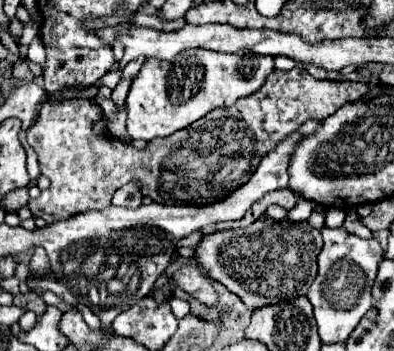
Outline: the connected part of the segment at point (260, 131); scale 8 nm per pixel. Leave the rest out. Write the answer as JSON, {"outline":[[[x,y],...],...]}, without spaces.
{"outline":[[[293,68],[289,72],[283,72],[283,70],[273,70],[269,76],[267,76],[267,82],[255,90],[255,94],[249,94],[247,98],[241,98],[239,102],[235,102],[235,106],[229,106],[229,108],[219,108],[219,110],[213,110],[211,114],[207,114],[207,118],[199,118],[199,122],[193,122],[191,126],[187,126],[187,130],[179,130],[167,138],[155,138],[147,144],[145,150],[137,150],[133,148],[131,144],[123,144],[119,138],[111,138],[109,134],[107,136],[97,136],[93,126],[101,120],[101,108],[93,102],[93,100],[85,100],[85,98],[69,98],[69,100],[55,100],[55,102],[47,102],[41,112],[39,112],[39,118],[35,120],[35,124],[27,130],[27,144],[35,150],[37,158],[39,158],[39,168],[41,168],[41,174],[47,176],[51,180],[51,188],[43,190],[39,198],[35,200],[29,200],[29,208],[33,212],[33,218],[43,218],[47,224],[51,222],[59,222],[59,220],[67,220],[75,214],[83,214],[87,210],[103,210],[111,204],[111,196],[115,194],[115,190],[119,190],[121,186],[125,186],[127,182],[137,182],[139,184],[139,190],[143,194],[143,198],[151,198],[153,202],[159,202],[159,204],[177,204],[177,206],[203,206],[203,204],[211,204],[211,202],[219,202],[221,198],[227,198],[227,194],[235,192],[239,186],[243,186],[251,176],[253,172],[257,170],[261,158],[271,152],[275,148],[275,144],[279,144],[285,136],[289,136],[291,132],[295,132],[305,120],[309,118],[327,118],[331,114],[335,114],[341,106],[345,106],[347,102],[353,102],[357,98],[361,98],[363,94],[369,92],[369,86],[367,84],[359,84],[359,82],[331,82],[331,80],[315,80],[311,74],[307,74],[305,70],[301,68]]]}

